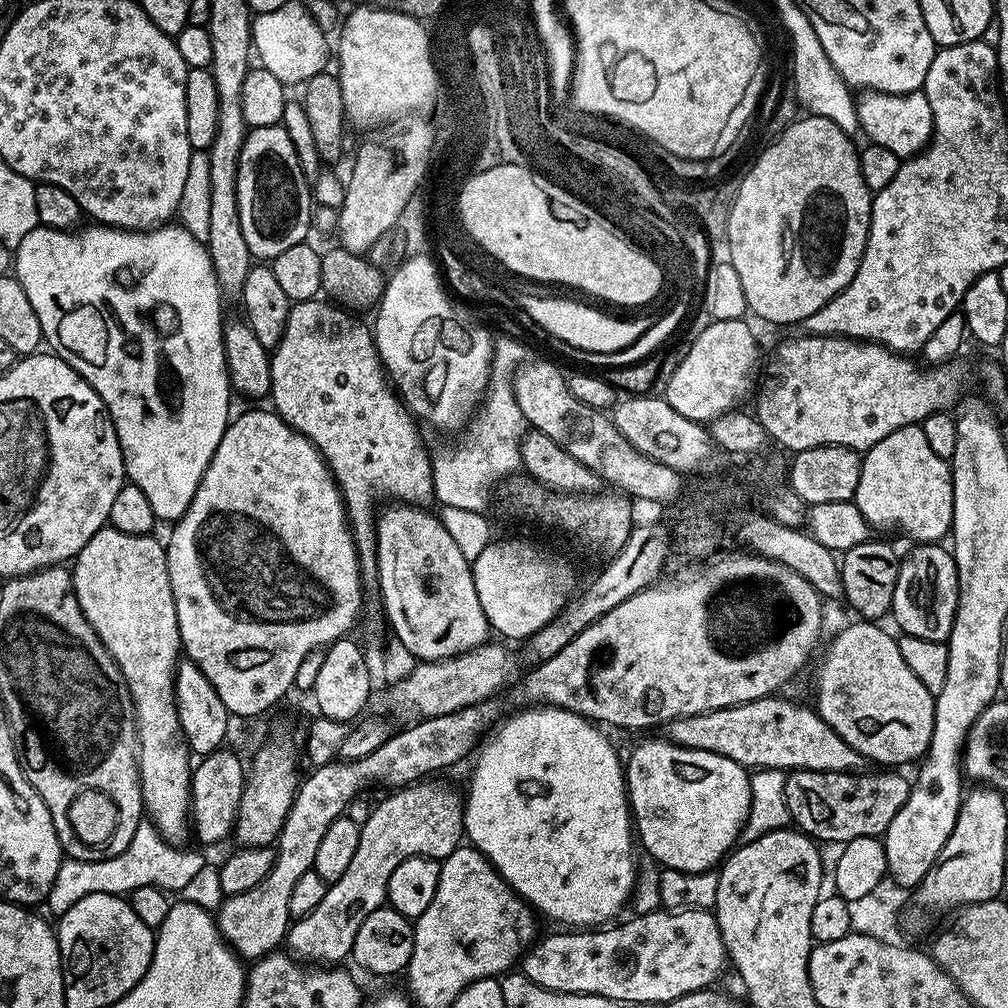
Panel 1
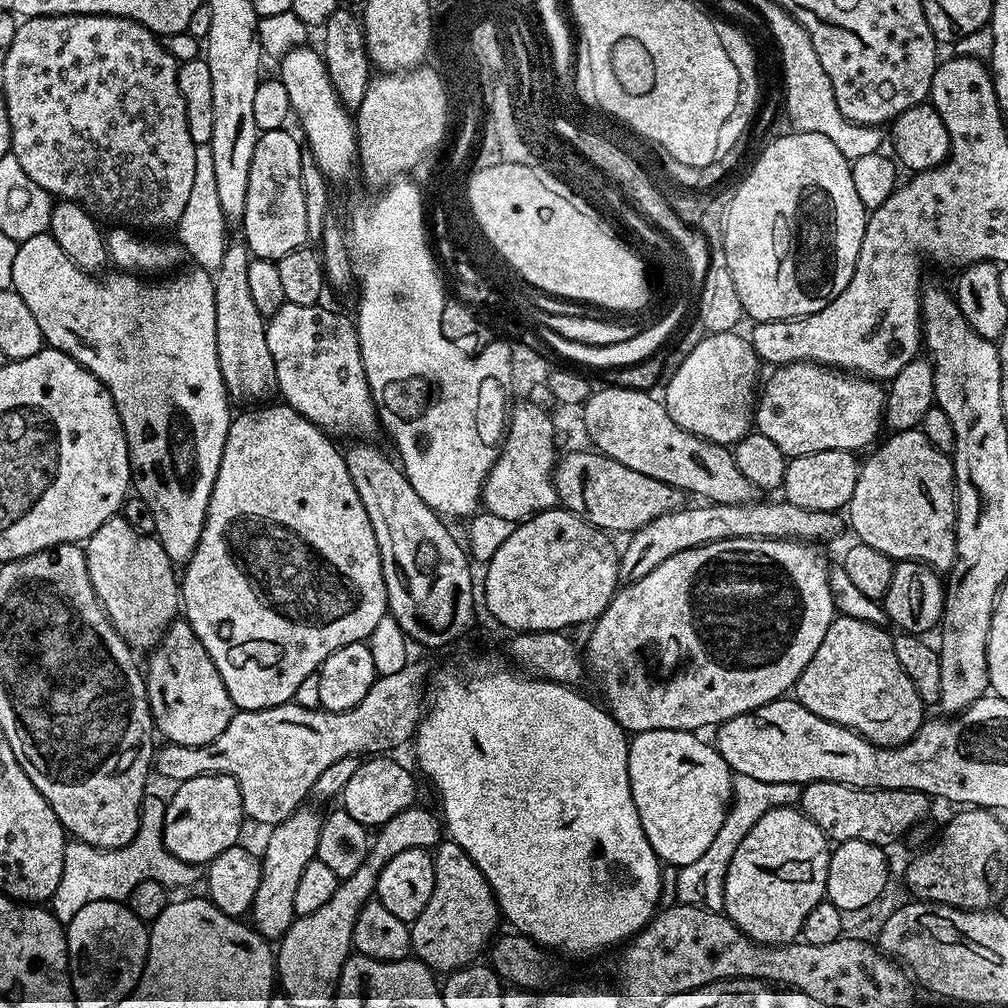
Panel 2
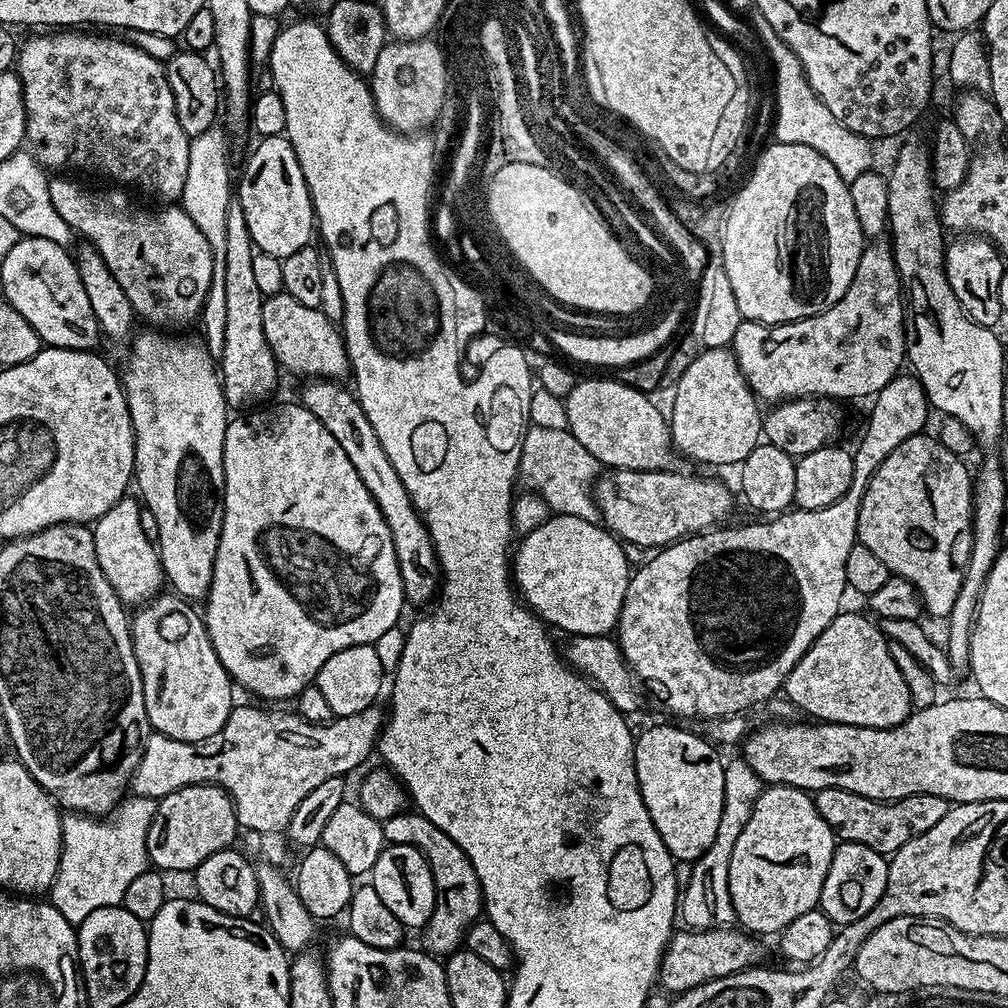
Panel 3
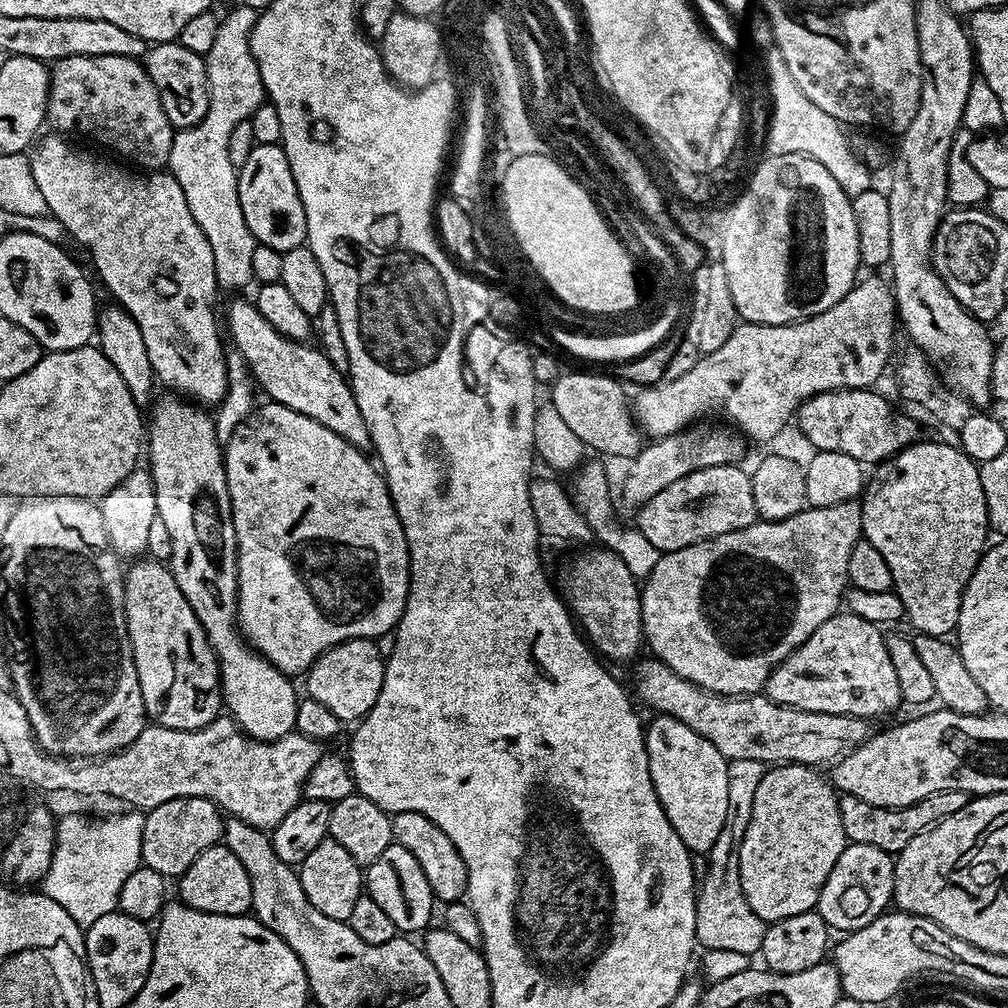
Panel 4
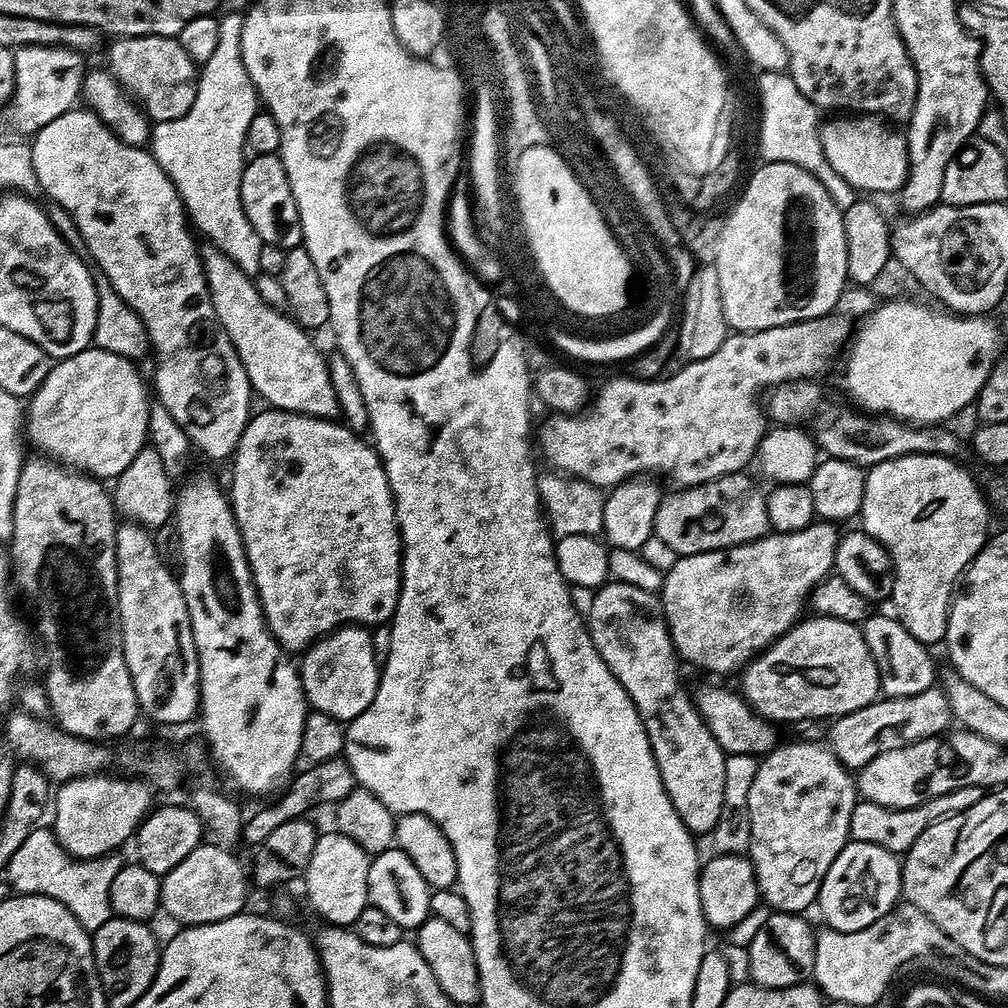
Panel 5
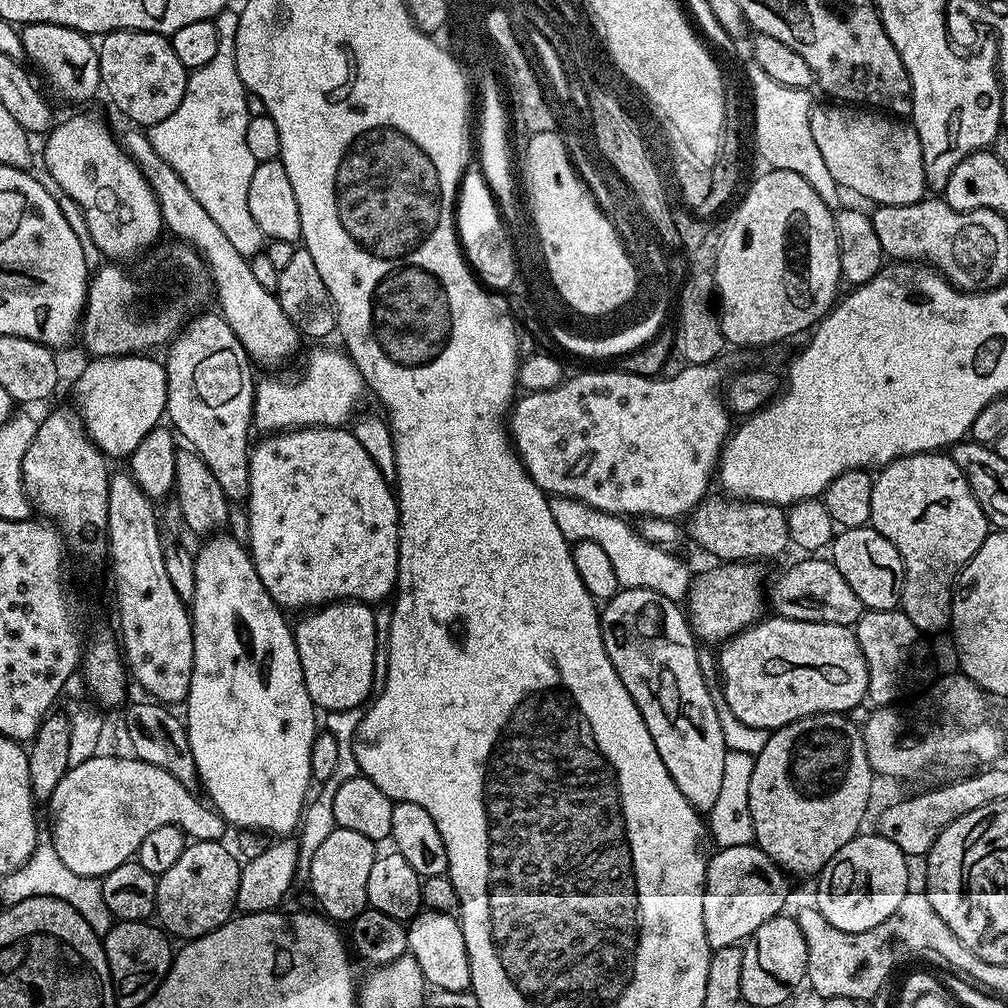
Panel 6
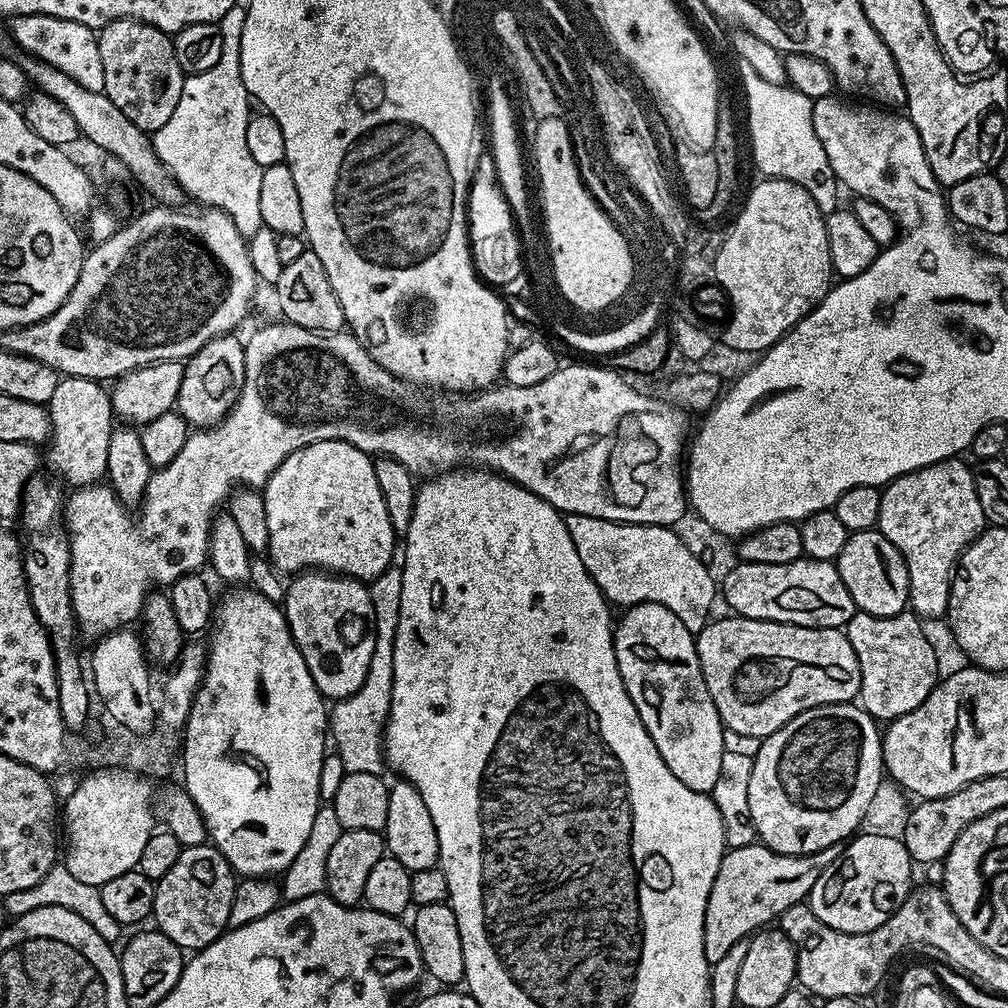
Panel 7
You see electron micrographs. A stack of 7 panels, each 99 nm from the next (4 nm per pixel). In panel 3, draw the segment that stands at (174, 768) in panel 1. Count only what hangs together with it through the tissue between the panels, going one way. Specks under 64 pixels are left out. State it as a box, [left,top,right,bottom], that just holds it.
[92,498,165,606]

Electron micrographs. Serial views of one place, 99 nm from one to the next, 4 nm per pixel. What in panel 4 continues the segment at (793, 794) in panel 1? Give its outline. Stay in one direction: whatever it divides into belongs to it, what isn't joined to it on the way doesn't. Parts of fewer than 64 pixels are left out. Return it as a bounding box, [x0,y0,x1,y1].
[841,790,969,854]

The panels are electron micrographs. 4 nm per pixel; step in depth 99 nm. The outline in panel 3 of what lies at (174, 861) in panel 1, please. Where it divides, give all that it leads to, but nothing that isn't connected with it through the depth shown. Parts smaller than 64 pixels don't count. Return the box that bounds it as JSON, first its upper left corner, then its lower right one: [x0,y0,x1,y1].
[50,795,157,926]

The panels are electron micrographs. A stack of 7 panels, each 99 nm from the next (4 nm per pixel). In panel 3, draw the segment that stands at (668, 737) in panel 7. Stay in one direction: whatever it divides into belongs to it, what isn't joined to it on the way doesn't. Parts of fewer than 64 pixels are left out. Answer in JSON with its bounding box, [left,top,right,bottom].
[510,514,725,862]

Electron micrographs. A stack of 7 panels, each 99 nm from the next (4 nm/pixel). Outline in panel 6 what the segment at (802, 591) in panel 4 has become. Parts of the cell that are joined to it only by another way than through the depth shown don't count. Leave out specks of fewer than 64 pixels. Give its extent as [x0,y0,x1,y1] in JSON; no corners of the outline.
[686,562,766,646]

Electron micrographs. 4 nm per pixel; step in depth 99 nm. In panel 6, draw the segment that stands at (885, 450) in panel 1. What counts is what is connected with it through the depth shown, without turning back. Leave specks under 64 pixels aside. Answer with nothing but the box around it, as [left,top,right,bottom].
[870,452,990,634]

